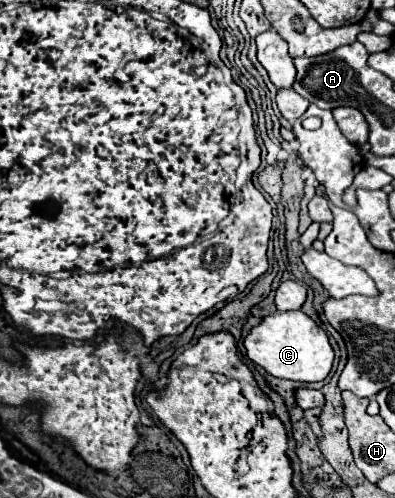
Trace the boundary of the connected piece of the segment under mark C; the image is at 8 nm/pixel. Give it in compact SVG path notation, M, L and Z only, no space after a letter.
M302 310L274 312L266 316L256 328L250 330L244 340L244 348L254 364L262 366L272 376L286 380L322 382L330 374L334 362L334 350L326 332Z

